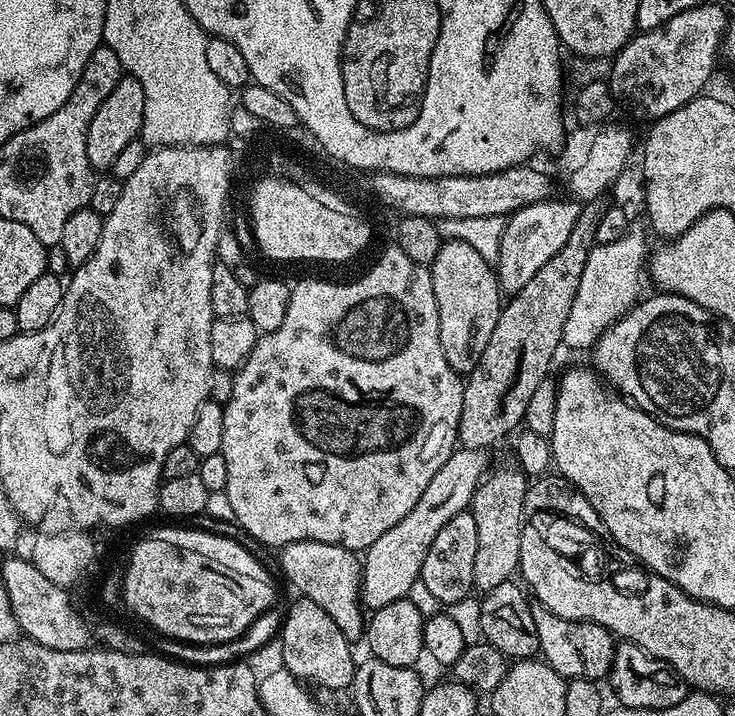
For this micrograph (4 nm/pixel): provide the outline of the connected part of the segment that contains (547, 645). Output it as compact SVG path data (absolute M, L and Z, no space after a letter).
M538 603L532 604L534 626L538 629L539 655L545 664L569 680L595 680L603 681L612 671L612 659L616 653L617 637L606 631L602 626L585 620L567 620L558 618L546 606Z

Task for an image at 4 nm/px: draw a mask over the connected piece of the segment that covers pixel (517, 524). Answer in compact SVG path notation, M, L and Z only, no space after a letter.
M493 467L472 496L470 511L474 526L478 529L478 550L474 554L474 588L480 594L494 590L494 586L502 586L502 582L513 579L520 566L524 503L530 480L519 467L511 467Z

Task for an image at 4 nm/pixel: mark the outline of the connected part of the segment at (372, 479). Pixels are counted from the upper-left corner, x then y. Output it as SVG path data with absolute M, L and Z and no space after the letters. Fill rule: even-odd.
M390 246L380 256L380 261L369 270L365 276L360 276L345 292L336 292L336 288L328 280L300 280L297 284L291 285L292 293L290 294L290 306L286 306L286 318L282 322L282 326L278 326L278 330L273 332L265 332L257 339L254 350L250 350L250 354L246 358L246 362L235 369L232 378L232 393L227 404L224 405L224 417L222 418L222 446L220 453L226 458L227 477L225 494L230 498L230 507L234 510L234 521L248 536L253 536L260 544L269 544L273 550L279 550L286 544L293 544L299 540L313 540L314 542L326 542L327 544L337 544L343 548L350 549L351 552L360 554L370 546L374 546L374 542L378 542L378 538L382 538L382 534L386 534L386 530L391 530L397 522L402 522L402 518L406 518L406 514L410 514L410 510L414 510L418 498L422 498L422 490L426 490L430 478L434 478L434 474L438 474L438 466L442 466L442 462L446 462L446 458L450 458L450 454L457 447L457 436L459 434L459 415L462 413L462 394L464 393L464 380L461 373L454 371L450 366L450 362L446 362L446 354L442 354L442 346L438 338L438 306L434 302L434 286L432 285L431 271L423 264L416 264L407 257L397 246Z

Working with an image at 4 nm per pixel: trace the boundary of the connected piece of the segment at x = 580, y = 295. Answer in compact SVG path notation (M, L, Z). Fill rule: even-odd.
M636 230L629 231L618 242L592 247L586 258L586 268L582 270L582 278L578 282L578 290L574 294L574 302L570 306L570 314L564 323L565 345L591 349L597 338L615 320L621 320L634 305L640 303L645 295L644 280L646 284L646 261L649 256L650 248L644 245L643 238Z

